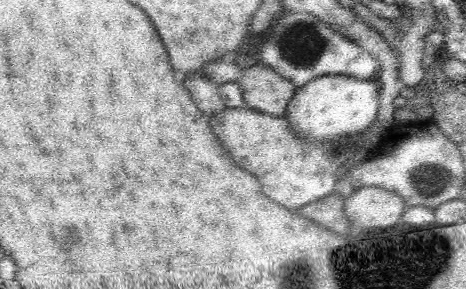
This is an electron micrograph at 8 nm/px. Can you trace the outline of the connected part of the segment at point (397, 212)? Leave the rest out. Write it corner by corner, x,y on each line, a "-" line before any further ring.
379,187
356,188
344,202
344,213
354,231
389,228
400,222
404,200
396,192

